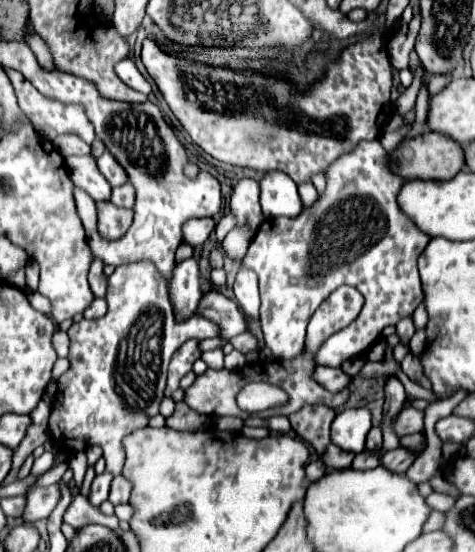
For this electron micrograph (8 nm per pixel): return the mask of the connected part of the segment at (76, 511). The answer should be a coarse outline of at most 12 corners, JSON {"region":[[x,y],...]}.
{"region":[[83,495],[73,497],[63,521],[73,529],[99,523],[117,531],[117,517],[103,515]]}

